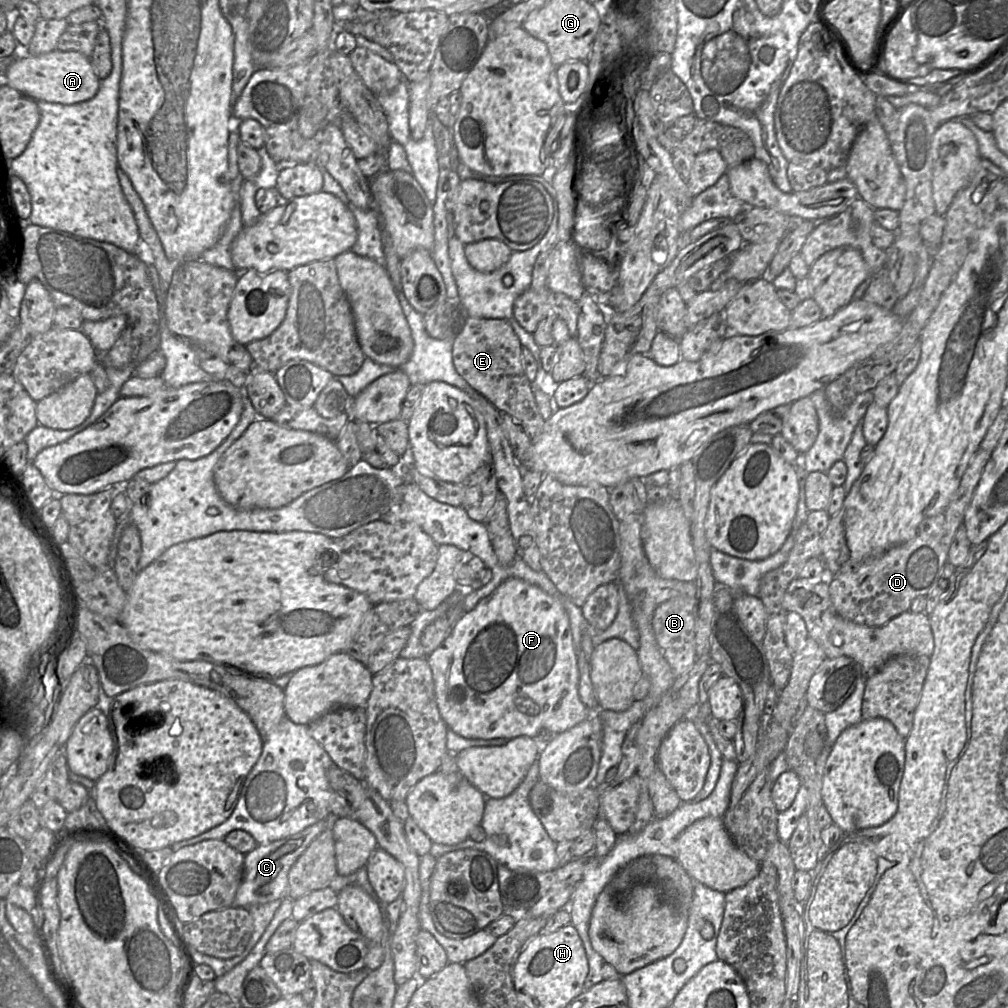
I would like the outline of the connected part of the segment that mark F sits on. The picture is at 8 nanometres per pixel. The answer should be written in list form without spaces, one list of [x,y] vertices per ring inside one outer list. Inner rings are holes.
[[[518,578],[504,581],[491,595],[482,599],[471,611],[455,624],[444,642],[427,656],[434,683],[434,692],[439,713],[448,729],[469,739],[513,739],[519,736],[537,737],[541,733],[558,735],[591,716],[591,711],[582,703],[578,693],[579,671],[569,616],[562,603],[540,587]]]

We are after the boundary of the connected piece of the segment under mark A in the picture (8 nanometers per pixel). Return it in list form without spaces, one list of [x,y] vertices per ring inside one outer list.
[[[28,48],[27,54],[15,60],[6,69],[4,79],[1,79],[1,82],[6,82],[12,88],[36,101],[45,101],[64,105],[76,104],[92,99],[97,94],[101,85],[101,80],[97,77],[90,58],[82,53],[55,49],[49,53],[32,56],[28,54]]]

